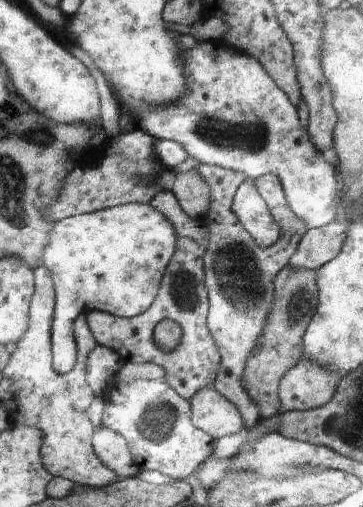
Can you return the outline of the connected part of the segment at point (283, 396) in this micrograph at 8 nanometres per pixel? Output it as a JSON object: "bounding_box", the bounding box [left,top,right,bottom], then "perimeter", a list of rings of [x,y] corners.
{"bounding_box":[278,358,340,411],"perimeter":[[[302,358],[281,378],[278,386],[281,411],[313,410],[325,406],[333,396],[340,377]]]}

